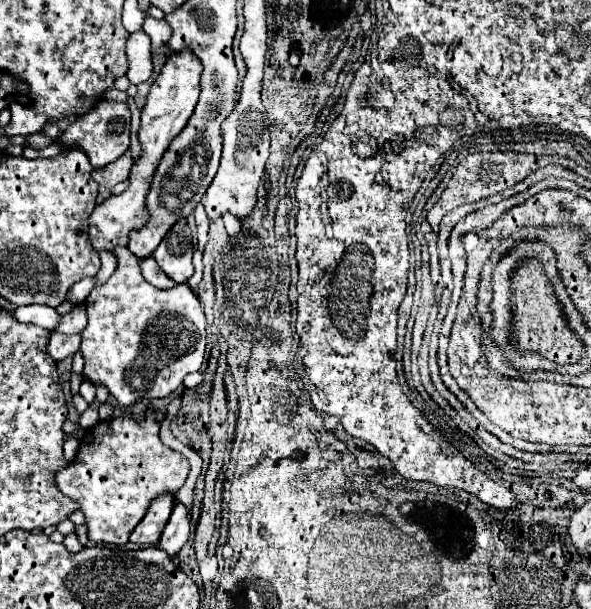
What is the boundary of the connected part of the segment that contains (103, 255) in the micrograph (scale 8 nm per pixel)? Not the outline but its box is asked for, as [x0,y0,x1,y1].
[96,251,116,285]

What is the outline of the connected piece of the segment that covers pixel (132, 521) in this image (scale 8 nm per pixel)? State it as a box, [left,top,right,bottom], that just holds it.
[56,409,190,545]

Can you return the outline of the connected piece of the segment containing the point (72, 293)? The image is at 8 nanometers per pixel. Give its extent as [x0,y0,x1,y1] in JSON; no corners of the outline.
[66,277,96,303]

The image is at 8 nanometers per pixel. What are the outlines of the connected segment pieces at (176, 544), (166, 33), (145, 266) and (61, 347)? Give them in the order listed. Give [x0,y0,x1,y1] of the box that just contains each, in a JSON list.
[[158,503,190,559],[142,17,172,51],[140,257,176,289],[48,333,80,361]]

